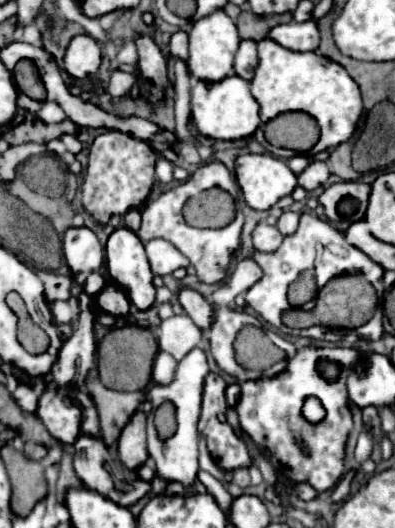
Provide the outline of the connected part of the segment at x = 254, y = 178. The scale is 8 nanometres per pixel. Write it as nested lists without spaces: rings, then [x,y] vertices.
[[[241,155],[235,159],[235,177],[251,209],[267,211],[281,197],[291,195],[297,177],[283,159],[272,155]]]

